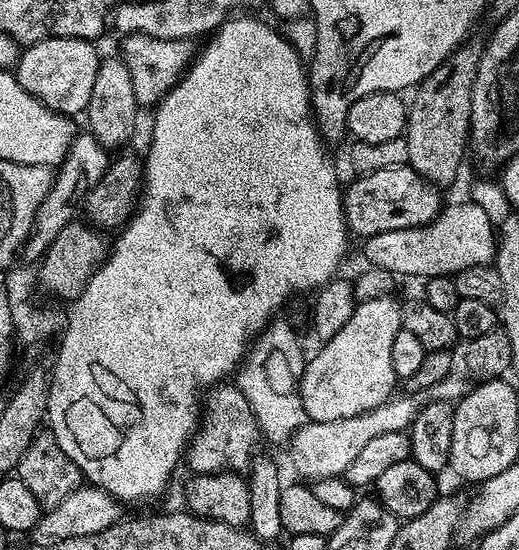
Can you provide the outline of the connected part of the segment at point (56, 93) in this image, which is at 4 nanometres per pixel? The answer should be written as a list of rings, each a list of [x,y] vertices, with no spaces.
[[[45,39],[39,43],[29,44],[19,54],[16,64],[18,84],[32,97],[36,97],[48,109],[67,117],[78,117],[88,105],[88,97],[92,97],[92,85],[96,82],[96,69],[100,62],[100,54],[95,44],[88,39]]]

